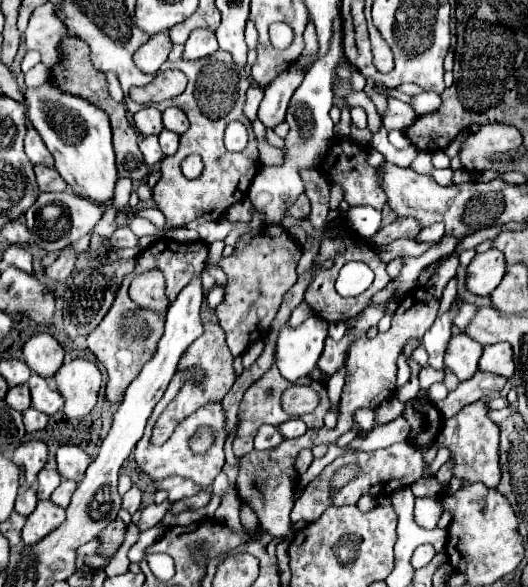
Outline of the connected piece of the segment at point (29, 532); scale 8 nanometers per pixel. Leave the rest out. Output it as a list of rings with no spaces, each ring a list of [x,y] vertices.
[[[38,500],[36,510],[28,516],[28,522],[22,530],[24,544],[38,542],[46,534],[50,534],[56,526],[60,526],[64,518],[66,518],[64,508],[54,506],[54,502],[50,502],[50,500]]]

